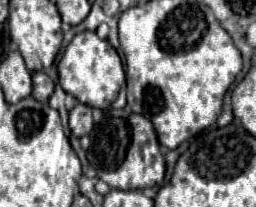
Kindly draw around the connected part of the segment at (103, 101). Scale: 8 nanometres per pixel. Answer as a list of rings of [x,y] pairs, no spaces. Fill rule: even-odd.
[[[84,30],[76,34],[66,46],[58,62],[58,82],[68,94],[76,96],[78,102],[88,104],[92,108],[108,110],[114,98],[118,96],[120,86],[124,84],[124,66],[118,52],[108,40],[98,38],[98,34],[92,30]]]

